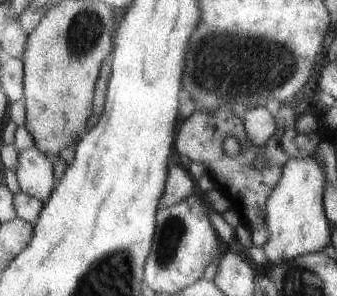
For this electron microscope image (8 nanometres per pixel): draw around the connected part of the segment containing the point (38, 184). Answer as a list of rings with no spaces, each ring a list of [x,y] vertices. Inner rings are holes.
[[[37,146],[21,152],[17,176],[21,189],[44,203],[49,202],[57,188],[55,159]]]

